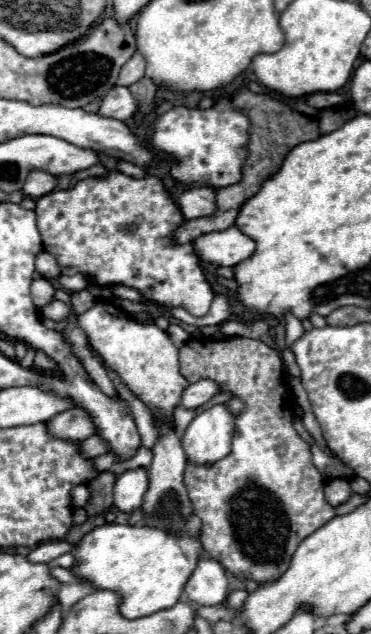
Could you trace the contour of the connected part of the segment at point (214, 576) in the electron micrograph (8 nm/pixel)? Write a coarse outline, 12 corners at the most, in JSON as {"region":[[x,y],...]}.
{"region":[[202,558],[184,590],[200,606],[216,606],[228,594],[218,560]]}

